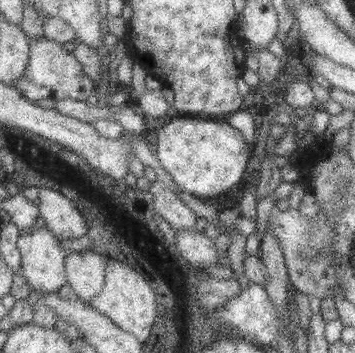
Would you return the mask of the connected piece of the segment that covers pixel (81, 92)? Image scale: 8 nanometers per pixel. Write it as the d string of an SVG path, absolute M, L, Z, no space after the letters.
M31 38L30 65L24 78L17 83L17 88L28 97L28 100L52 98L64 100L86 100L96 92L97 84L87 75L82 63L72 52L64 52L60 42L47 38Z

